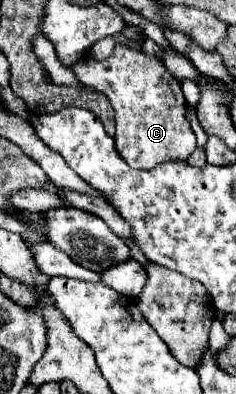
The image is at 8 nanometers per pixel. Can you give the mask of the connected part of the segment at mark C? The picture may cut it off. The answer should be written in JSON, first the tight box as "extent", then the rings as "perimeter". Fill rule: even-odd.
{"extent":[72,44,196,168],"perimeter":[[[116,44],[116,50],[106,60],[92,56],[82,58],[72,66],[76,78],[102,94],[108,96],[116,112],[116,148],[120,156],[132,168],[152,168],[160,162],[188,158],[196,150],[196,136],[186,120],[186,98],[180,82],[168,74],[166,66],[148,58],[136,50]]]}

